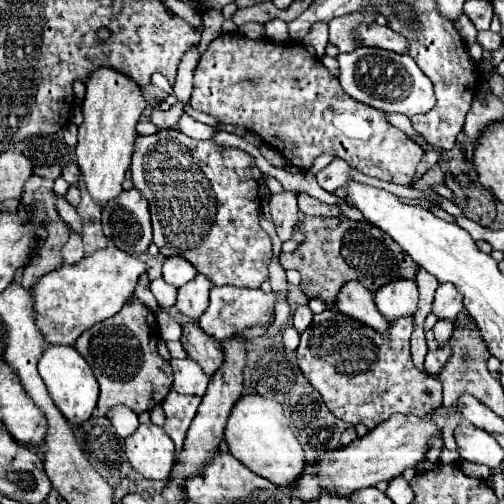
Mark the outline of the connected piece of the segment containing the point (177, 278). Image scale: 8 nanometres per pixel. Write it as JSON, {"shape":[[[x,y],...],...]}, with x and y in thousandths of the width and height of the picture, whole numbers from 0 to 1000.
{"shape":[[[355,508],[331,512],[323,524],[323,552],[347,571],[359,571],[375,556],[383,556],[387,544],[391,544],[387,532],[375,520],[367,520],[367,512],[355,512]]]}

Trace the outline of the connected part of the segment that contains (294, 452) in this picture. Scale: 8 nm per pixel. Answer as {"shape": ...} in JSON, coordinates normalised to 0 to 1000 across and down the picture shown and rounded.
{"shape":[[[514,782],[478,786],[462,806],[454,837],[446,845],[446,873],[462,905],[470,905],[494,933],[538,952],[550,964],[581,964],[585,948],[597,948],[597,937],[605,933],[605,897],[577,857],[558,802],[542,790],[526,790]]]}

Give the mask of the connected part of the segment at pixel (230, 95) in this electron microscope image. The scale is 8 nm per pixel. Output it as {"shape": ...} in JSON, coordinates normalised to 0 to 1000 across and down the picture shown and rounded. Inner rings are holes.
{"shape":[[[478,67],[431,71],[387,135],[379,214],[423,230],[438,246],[462,246],[502,258],[522,274],[526,286],[546,294],[554,306],[565,310],[573,325],[597,337],[609,337],[629,310],[657,302],[688,317],[724,349],[784,365],[815,365],[843,306],[835,290],[823,286],[804,262],[772,246],[764,222],[692,194],[677,179],[669,155],[641,131],[641,123],[621,115],[597,87],[558,91],[550,83],[538,83],[534,75],[494,79]]]}

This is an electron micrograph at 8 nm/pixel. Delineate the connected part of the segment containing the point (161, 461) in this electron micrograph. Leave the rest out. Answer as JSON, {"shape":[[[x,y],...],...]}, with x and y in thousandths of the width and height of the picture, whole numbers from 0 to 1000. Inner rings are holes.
{"shape":[[[280,841],[252,873],[248,897],[256,921],[296,952],[331,956],[347,921],[347,881],[308,841]]]}

